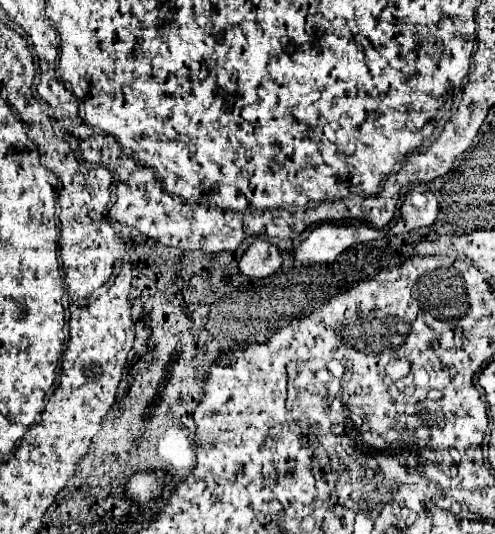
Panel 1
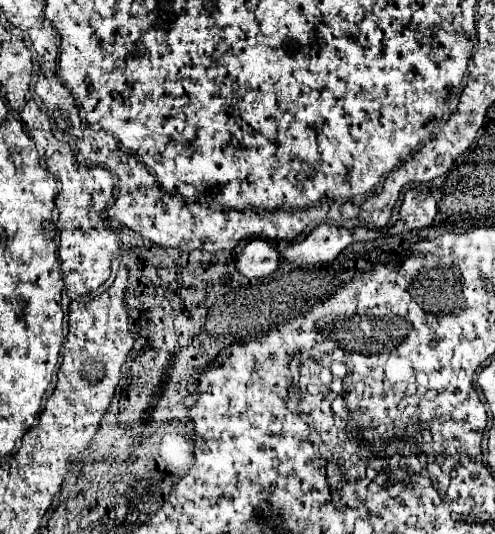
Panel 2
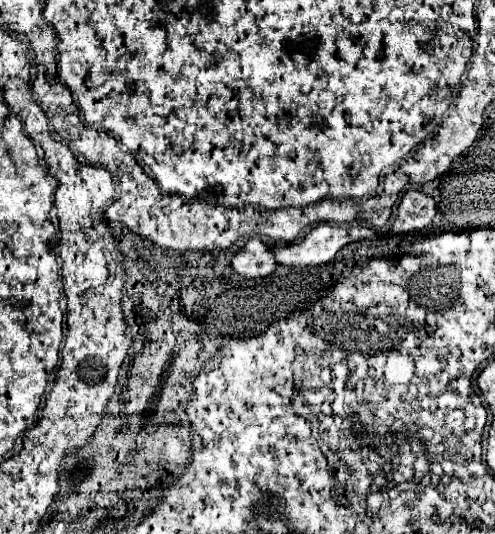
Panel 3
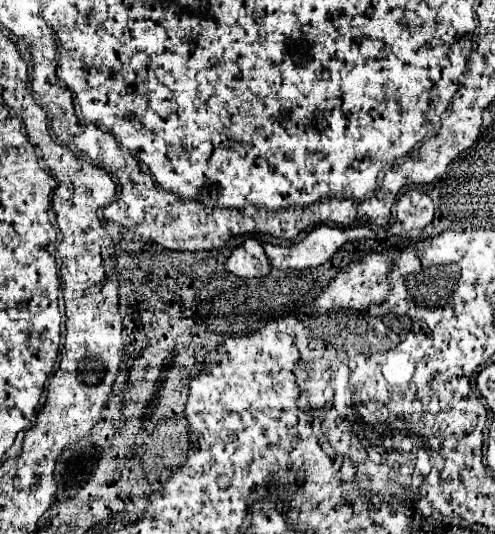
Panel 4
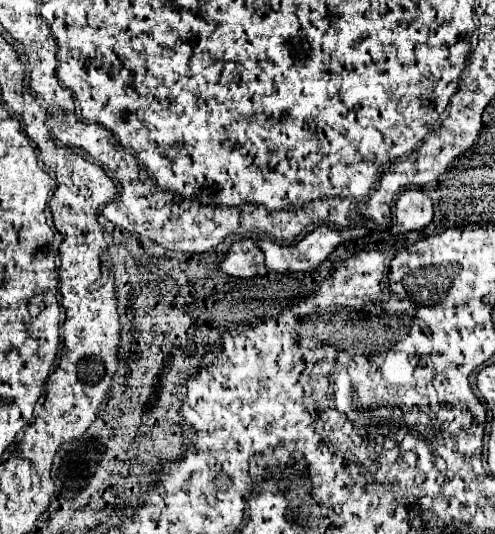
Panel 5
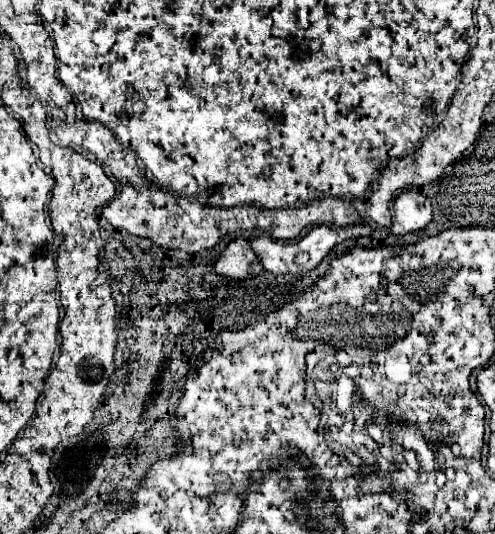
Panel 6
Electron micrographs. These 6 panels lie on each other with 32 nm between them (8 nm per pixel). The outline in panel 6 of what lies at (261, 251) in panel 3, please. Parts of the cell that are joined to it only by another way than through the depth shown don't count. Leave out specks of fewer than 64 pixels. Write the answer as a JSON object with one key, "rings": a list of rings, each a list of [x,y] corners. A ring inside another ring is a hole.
{"rings":[[[238,238],[236,242],[230,242],[226,252],[216,260],[214,270],[238,280],[264,274],[264,270],[260,268],[260,258],[256,256],[256,252],[252,252],[248,238]]]}

